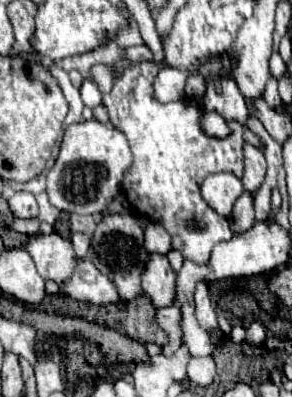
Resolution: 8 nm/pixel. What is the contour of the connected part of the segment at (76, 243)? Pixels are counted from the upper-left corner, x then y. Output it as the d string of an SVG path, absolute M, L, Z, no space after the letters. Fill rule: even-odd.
M73 233L71 241L73 241L73 247L75 247L77 255L85 255L89 251L89 243L91 243L89 235L85 235L85 233Z

